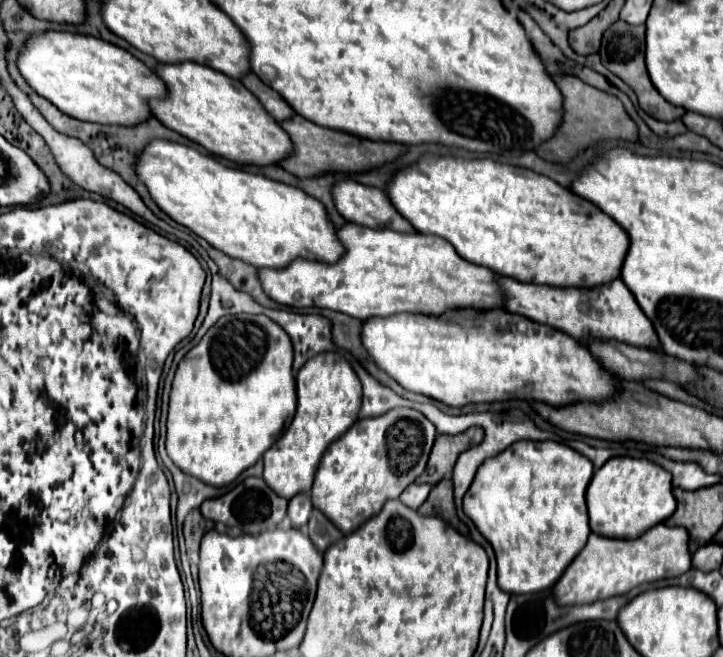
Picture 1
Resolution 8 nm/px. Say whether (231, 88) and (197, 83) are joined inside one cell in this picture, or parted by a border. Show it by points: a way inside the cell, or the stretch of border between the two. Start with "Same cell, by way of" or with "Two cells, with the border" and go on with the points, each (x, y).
Same cell, by way of (228, 92)

